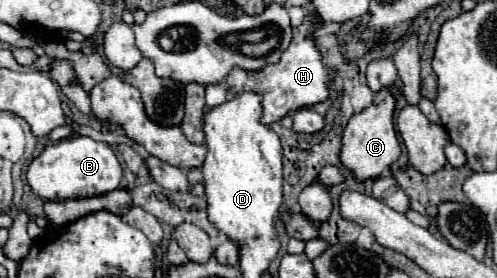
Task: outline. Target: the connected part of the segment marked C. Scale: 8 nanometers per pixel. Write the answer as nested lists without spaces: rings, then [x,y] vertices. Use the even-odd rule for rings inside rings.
[[[389,87],[389,89],[379,91],[375,95],[373,105],[361,113],[355,113],[349,119],[347,127],[343,129],[339,159],[341,159],[343,167],[349,169],[351,175],[361,183],[367,183],[369,179],[377,179],[383,173],[387,173],[389,167],[401,155],[401,145],[397,141],[395,127],[393,127],[393,111],[395,111],[395,99],[393,99],[391,87]]]

